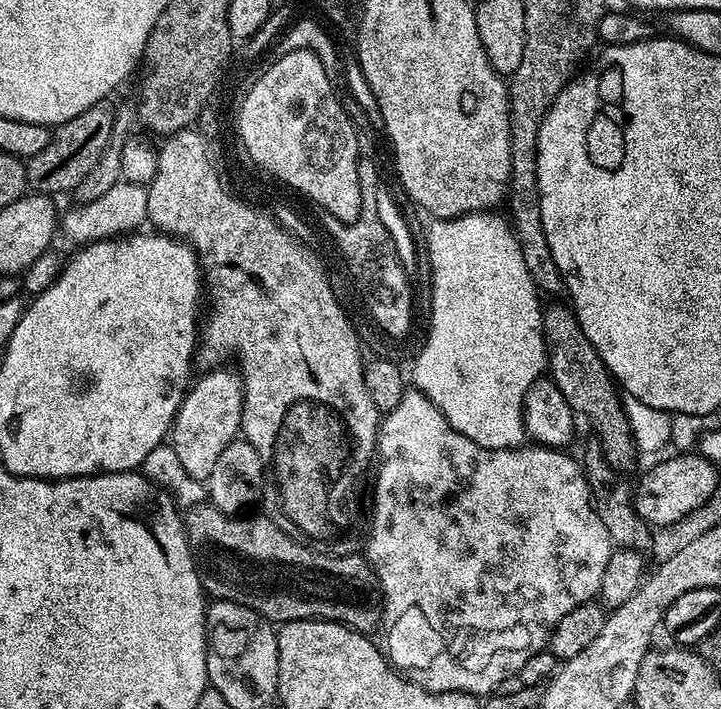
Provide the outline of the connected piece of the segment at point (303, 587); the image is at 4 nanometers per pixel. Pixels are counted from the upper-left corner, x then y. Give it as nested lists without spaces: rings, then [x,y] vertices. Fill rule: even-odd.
[[[211,502],[191,509],[186,516],[188,544],[200,571],[200,584],[209,597],[233,600],[252,608],[269,622],[289,620],[335,620],[357,632],[371,633],[371,628],[382,624],[382,593],[374,569],[363,555],[333,556],[316,552],[290,538],[267,515],[229,514],[218,510]]]

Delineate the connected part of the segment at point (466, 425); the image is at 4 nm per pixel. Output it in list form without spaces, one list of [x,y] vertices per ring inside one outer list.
[[[492,210],[467,212],[465,216],[427,225],[432,263],[432,329],[428,332],[428,345],[416,356],[412,376],[415,387],[442,410],[454,430],[478,442],[478,446],[518,448],[526,440],[524,399],[533,382],[546,372],[544,313],[516,233],[505,217],[503,220],[496,215],[500,214]]]

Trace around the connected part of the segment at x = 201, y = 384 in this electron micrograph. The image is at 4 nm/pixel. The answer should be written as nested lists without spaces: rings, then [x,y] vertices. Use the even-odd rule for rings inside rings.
[[[221,366],[211,369],[203,373],[204,376],[196,384],[194,382],[191,385],[176,412],[170,433],[170,443],[186,472],[203,482],[214,472],[218,456],[230,441],[237,439],[240,432],[244,384],[239,371],[227,368]]]

